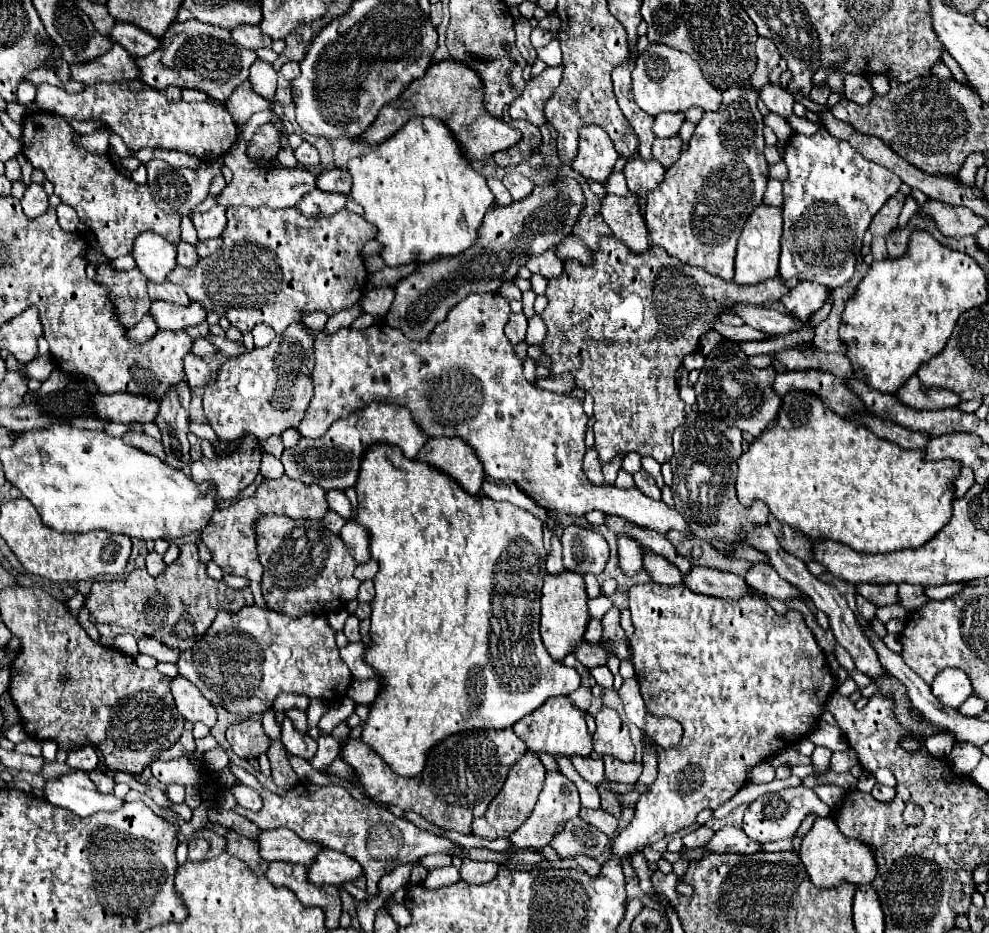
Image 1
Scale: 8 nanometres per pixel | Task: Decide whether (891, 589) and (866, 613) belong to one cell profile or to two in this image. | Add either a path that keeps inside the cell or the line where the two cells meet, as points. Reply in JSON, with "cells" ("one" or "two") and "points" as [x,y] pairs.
{"cells":"two","points":[[857,594],[865,597],[867,601],[871,601],[871,603],[874,603],[878,608]]}

